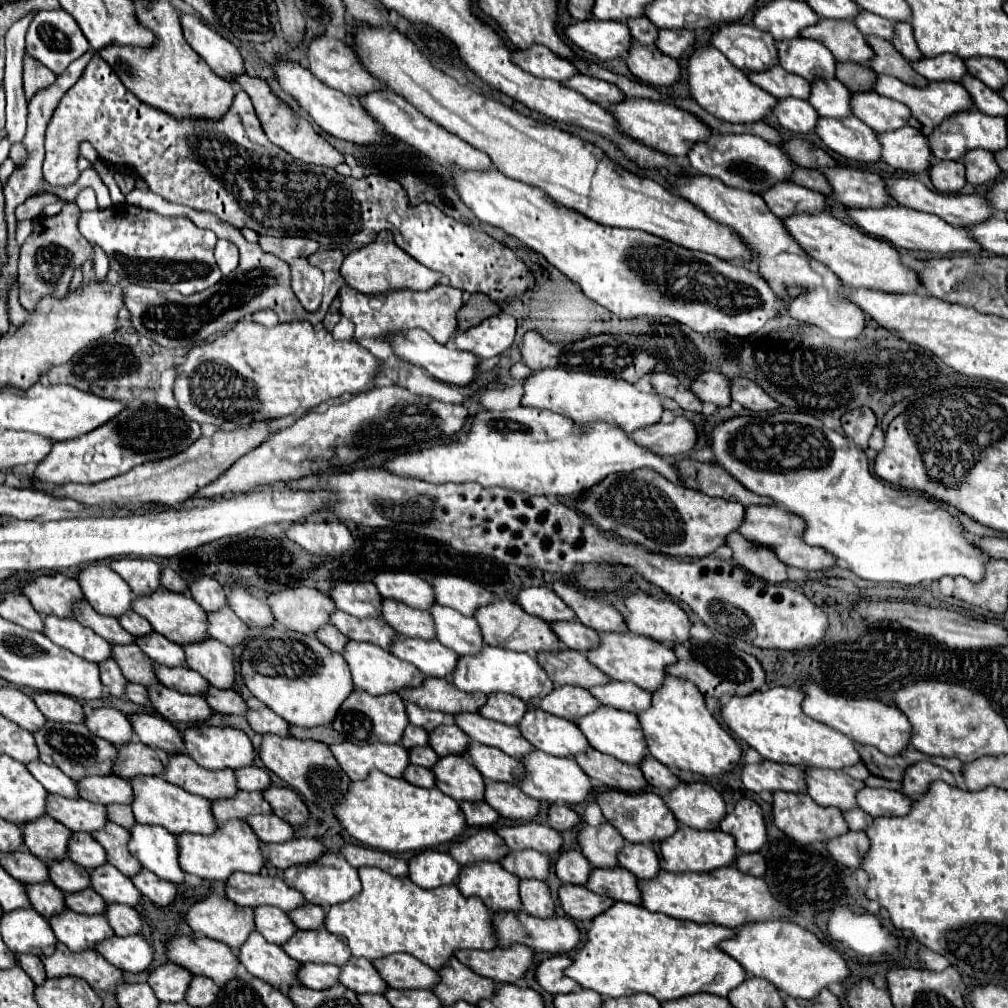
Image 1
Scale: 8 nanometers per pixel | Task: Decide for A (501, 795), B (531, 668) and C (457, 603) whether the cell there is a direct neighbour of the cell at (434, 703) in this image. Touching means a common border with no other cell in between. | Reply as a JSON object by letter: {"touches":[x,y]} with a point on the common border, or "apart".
{"A":"apart","B":{"touches":[465,691]},"C":"apart"}

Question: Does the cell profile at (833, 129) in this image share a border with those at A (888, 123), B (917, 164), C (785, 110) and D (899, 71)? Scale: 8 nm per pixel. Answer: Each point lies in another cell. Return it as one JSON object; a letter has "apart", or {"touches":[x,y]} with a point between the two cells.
{"A":{"touches":[866,124]},"B":{"touches":[881,146]},"C":{"touches":[816,124]},"D":"apart"}

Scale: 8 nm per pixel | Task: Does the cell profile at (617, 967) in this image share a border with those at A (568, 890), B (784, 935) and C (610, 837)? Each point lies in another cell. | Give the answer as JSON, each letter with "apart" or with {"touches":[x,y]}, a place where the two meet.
{"A":{"touches":[602,912]},"B":{"touches":[731,955]},"C":"apart"}

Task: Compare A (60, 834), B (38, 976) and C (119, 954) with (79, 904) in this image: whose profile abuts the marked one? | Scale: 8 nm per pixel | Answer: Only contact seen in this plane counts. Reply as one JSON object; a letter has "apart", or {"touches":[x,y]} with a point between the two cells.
{"A":"apart","B":"apart","C":"apart"}

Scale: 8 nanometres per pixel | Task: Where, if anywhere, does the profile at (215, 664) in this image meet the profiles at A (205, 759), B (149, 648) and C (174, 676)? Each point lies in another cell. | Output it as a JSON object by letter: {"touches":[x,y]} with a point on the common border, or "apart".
{"A":"apart","B":{"touches":[184,655]},"C":{"touches":[199,674]}}

